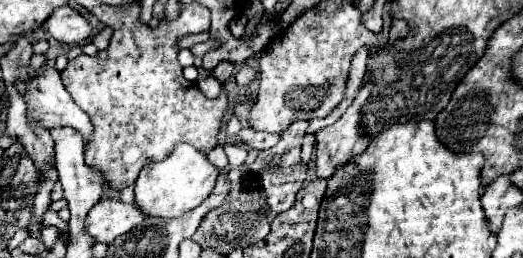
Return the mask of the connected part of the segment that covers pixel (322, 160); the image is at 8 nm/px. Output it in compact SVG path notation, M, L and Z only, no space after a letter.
M367 85L361 87L359 95L355 97L353 105L345 111L345 115L335 121L333 125L321 129L315 133L317 137L317 151L315 151L315 163L317 171L315 175L319 179L331 179L331 175L345 165L351 157L361 155L367 145L369 137L363 135L359 119L361 119L361 109L367 101Z

